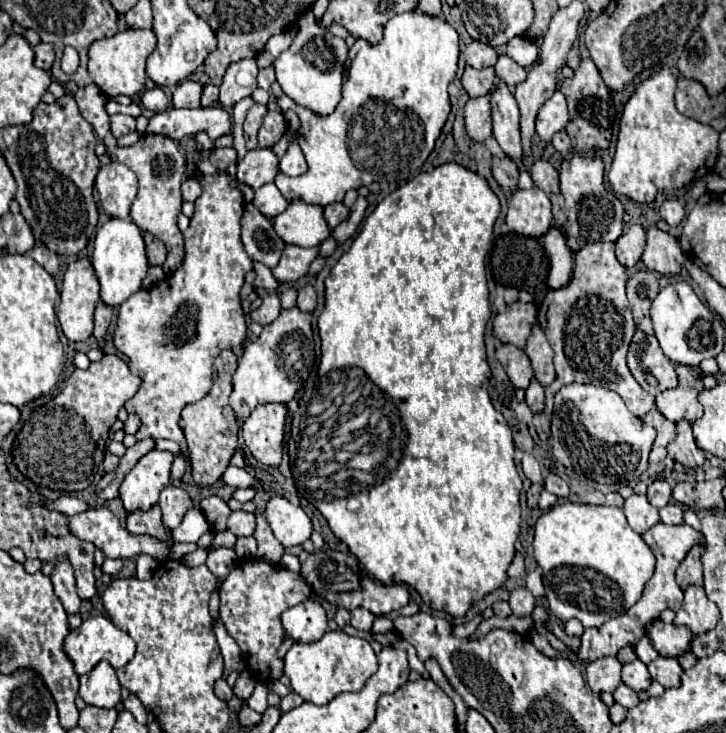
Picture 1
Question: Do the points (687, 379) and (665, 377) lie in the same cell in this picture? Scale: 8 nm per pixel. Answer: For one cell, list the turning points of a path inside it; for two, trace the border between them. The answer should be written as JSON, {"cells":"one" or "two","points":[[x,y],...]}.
{"cells":"two","points":[[655,396],[658,396],[662,391],[667,391],[668,389],[673,389],[674,387],[678,386],[678,378],[677,373],[675,372],[675,364]]}

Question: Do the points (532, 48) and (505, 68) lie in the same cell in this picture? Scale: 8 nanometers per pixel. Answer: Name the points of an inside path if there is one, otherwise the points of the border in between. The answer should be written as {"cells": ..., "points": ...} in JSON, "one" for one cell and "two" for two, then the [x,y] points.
{"cells":"two","points":[[503,52],[508,57],[510,57],[510,59],[513,59],[516,63],[518,63],[518,65],[521,65],[522,67],[528,69]]}

